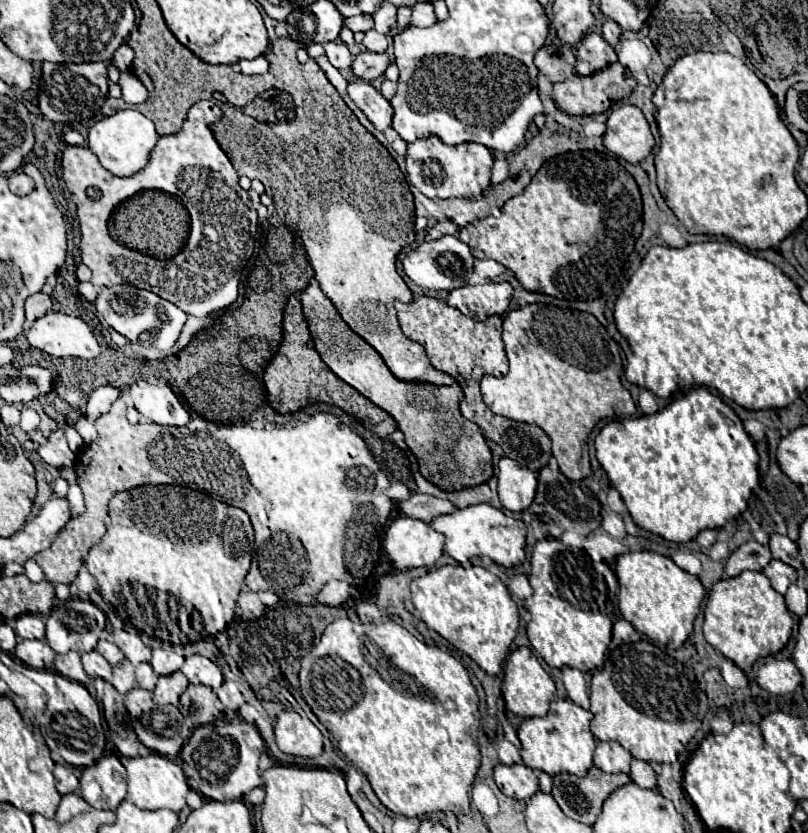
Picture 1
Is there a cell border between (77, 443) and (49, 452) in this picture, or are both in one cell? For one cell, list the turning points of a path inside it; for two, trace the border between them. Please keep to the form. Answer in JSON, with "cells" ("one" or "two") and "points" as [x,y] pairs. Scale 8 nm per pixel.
{"cells":"two","points":[[63,425],[66,441],[68,442],[68,447],[70,447],[70,449],[76,454]]}

